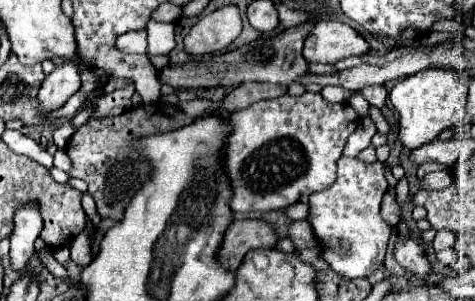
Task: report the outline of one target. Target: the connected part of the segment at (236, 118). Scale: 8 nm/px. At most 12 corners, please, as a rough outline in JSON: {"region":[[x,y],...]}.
{"region":[[320,93],[228,117],[242,213],[308,203],[360,125]]}

